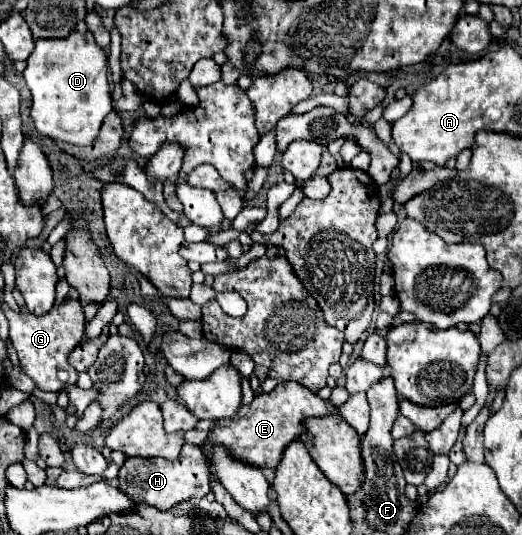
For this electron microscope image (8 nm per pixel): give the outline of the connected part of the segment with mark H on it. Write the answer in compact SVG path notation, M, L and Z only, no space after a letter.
M184 443L178 461L166 461L160 457L156 459L132 457L132 459L126 459L126 463L120 467L118 489L126 491L126 495L130 495L132 499L142 499L144 503L150 503L158 509L170 509L186 499L192 499L192 497L200 499L210 493L208 461L202 449L192 443Z

